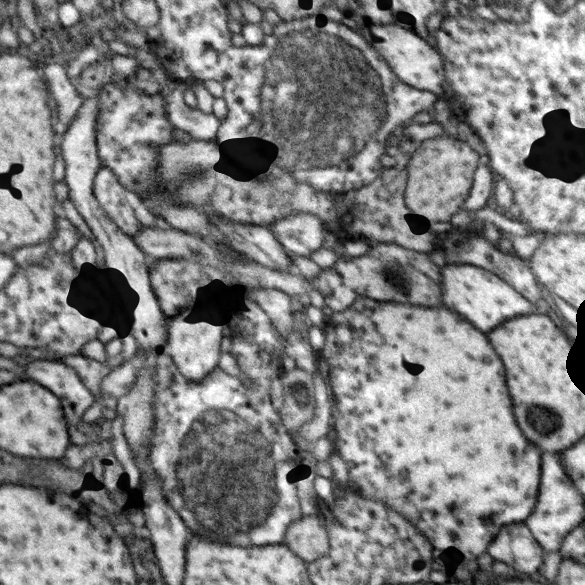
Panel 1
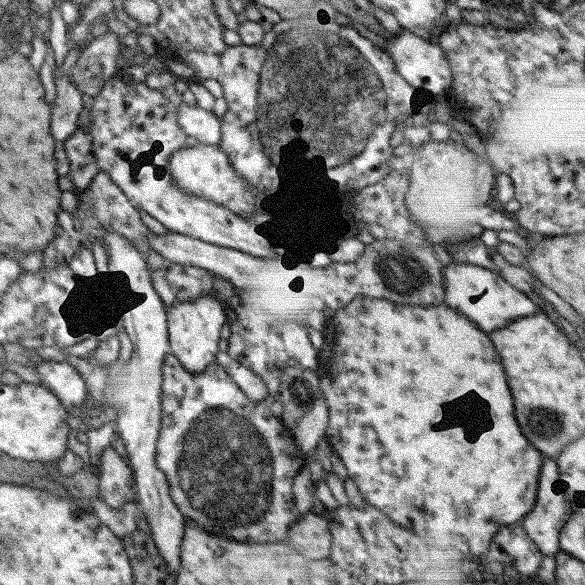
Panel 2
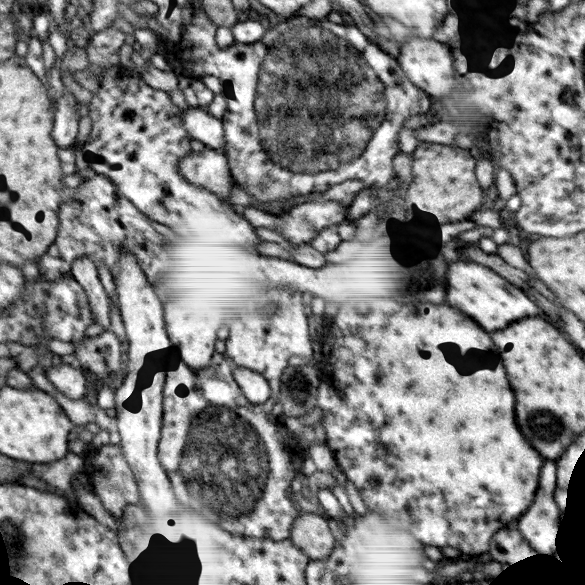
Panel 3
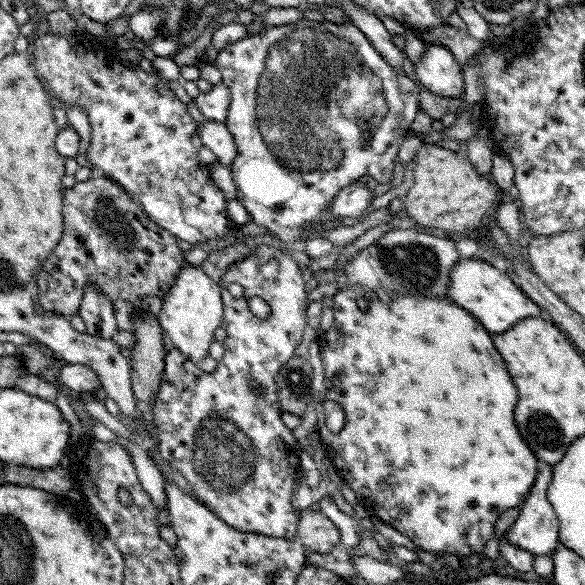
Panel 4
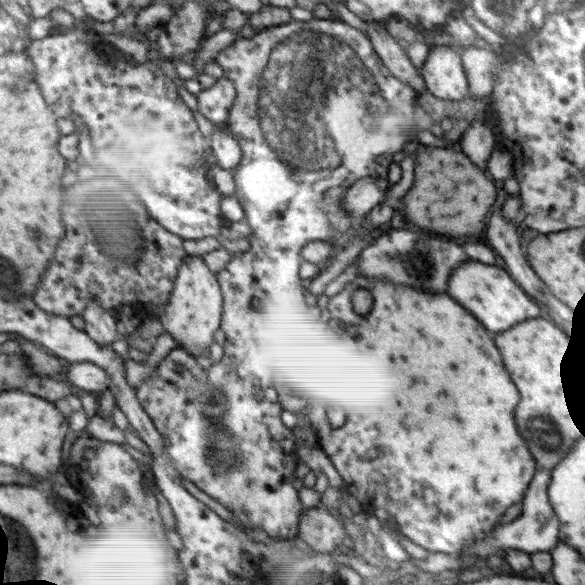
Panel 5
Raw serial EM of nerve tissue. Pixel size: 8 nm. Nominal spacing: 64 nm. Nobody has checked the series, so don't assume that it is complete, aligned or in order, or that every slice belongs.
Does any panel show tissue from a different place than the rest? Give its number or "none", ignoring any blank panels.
none

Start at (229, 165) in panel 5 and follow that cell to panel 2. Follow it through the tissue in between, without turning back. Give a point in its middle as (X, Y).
(203, 125)

